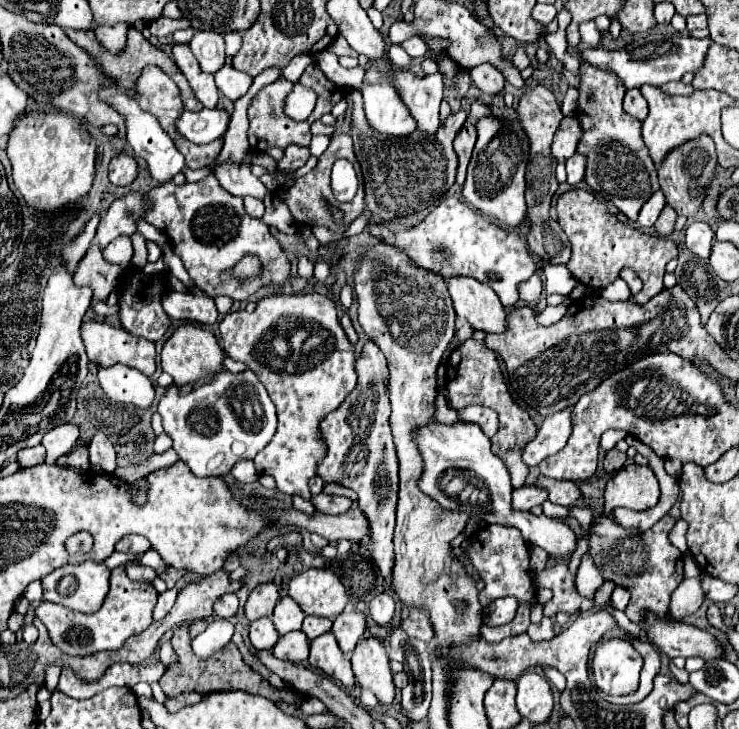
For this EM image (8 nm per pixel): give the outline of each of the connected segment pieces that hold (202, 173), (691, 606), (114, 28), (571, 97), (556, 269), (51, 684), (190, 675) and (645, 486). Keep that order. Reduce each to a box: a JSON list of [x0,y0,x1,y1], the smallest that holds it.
[[184,167,213,182],[671,577,705,619],[93,23,131,55],[561,86,578,116],[543,259,577,297],[45,666,61,692],[161,625,307,704],[605,465,659,511]]

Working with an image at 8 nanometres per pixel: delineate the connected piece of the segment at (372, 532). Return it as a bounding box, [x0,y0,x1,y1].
[317,341,399,585]

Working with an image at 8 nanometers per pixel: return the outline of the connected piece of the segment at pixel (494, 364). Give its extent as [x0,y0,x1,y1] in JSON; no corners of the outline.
[447,333,537,489]

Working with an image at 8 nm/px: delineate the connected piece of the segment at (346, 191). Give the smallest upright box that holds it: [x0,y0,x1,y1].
[331,159,357,203]

